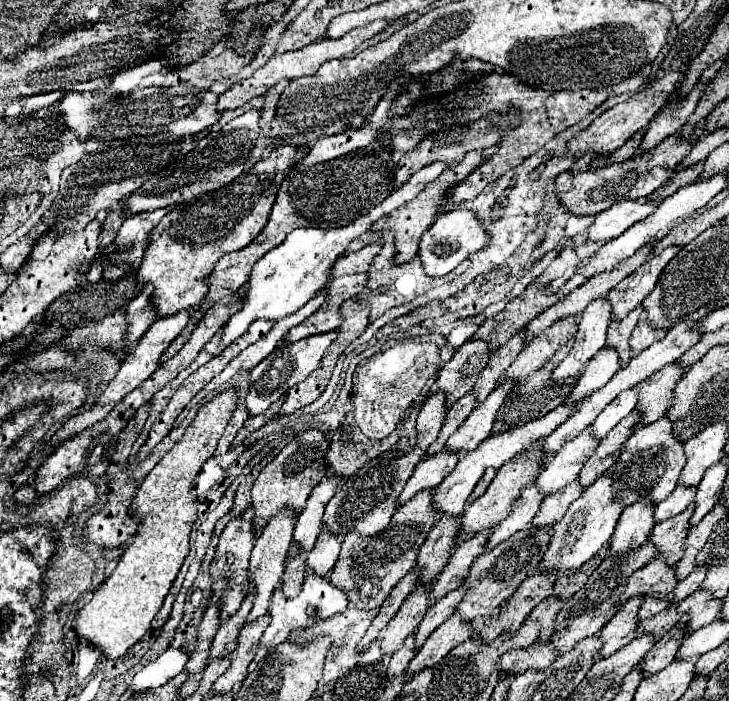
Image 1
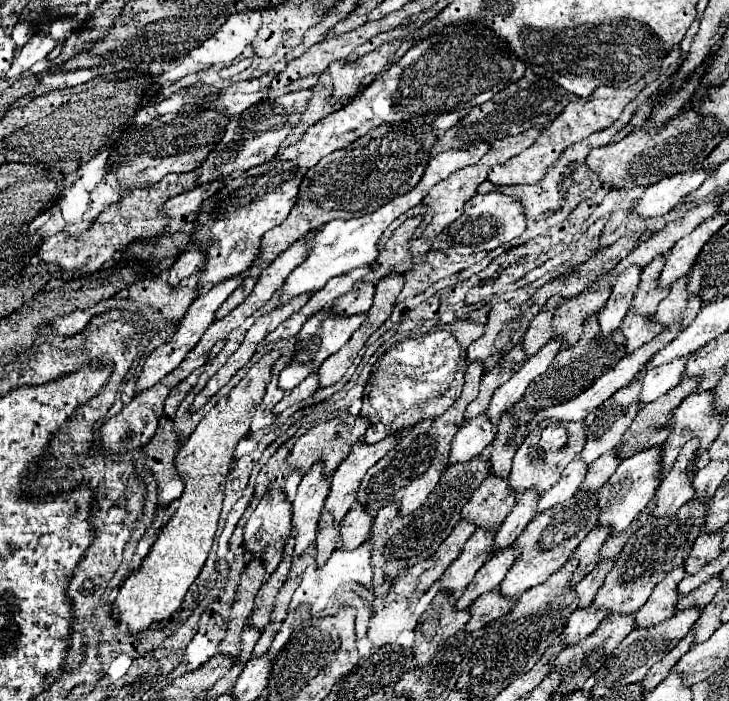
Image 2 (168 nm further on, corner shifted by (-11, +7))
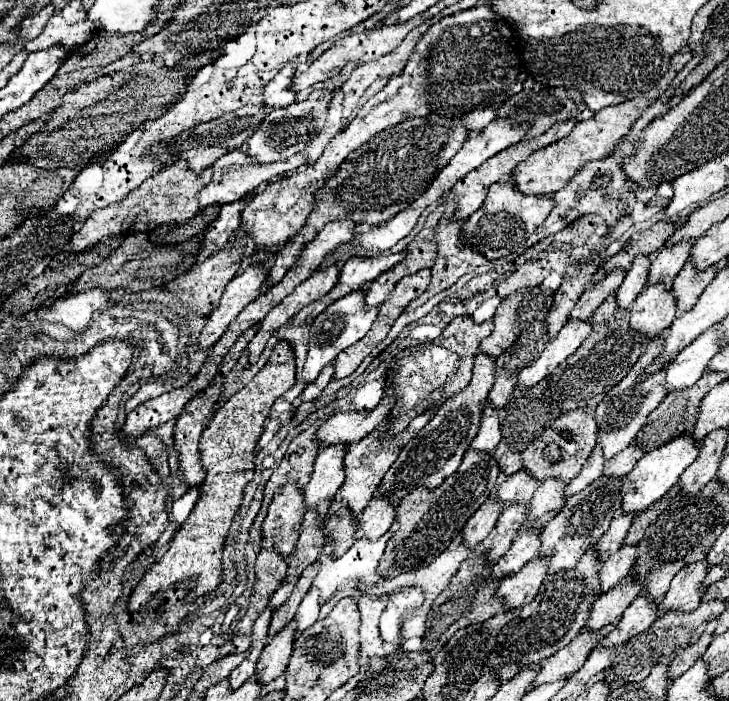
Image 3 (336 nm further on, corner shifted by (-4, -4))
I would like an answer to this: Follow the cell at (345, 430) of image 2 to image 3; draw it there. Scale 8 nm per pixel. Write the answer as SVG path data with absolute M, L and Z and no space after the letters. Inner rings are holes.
M382 399L372 411L352 411L352 413L336 413L328 421L324 421L316 433L316 441L320 447L328 445L352 445L364 439L370 431L374 431L386 417L388 407L392 407L392 399Z

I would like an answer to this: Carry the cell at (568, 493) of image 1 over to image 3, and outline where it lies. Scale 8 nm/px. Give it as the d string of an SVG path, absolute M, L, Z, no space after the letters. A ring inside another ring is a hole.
M630 445L624 451L620 451L616 457L606 459L604 463L604 477L622 477L628 471L632 471L636 459L640 459L644 455L644 451L638 445Z

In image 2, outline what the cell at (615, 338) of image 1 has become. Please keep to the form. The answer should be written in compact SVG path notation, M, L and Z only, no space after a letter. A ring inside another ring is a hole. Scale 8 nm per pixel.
M667 252L663 256L657 256L655 260L651 260L651 264L647 264L643 268L641 284L633 298L633 310L637 310L643 316L655 314L655 308L659 306L659 302L669 294L669 288L659 286L659 272L663 270L665 256L667 256Z

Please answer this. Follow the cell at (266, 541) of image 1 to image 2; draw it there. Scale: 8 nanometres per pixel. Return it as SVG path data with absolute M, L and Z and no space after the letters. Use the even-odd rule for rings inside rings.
M313 464L303 476L297 488L297 496L293 500L293 534L297 536L293 560L315 542L317 524L323 512L327 492L329 476L323 476L323 464Z

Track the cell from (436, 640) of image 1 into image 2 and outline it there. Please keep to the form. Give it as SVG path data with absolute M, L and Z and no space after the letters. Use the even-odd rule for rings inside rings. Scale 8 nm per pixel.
M499 588L489 590L481 594L473 604L471 604L471 622L467 622L465 630L475 632L489 624L491 620L497 620L499 616L505 616L505 612L511 612L511 604L515 604L515 598L507 598L499 592Z

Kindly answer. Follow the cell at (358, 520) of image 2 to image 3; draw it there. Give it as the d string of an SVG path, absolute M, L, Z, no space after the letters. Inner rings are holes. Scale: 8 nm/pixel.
M374 497L368 503L368 507L362 511L362 517L356 521L358 537L366 537L374 541L382 537L392 523L394 523L394 505L386 503L386 499Z

